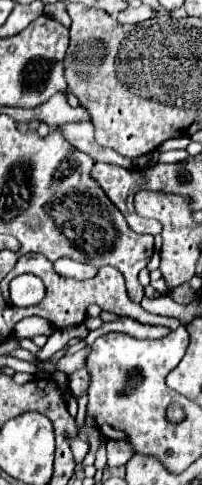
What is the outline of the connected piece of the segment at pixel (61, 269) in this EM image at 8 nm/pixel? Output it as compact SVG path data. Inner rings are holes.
M59 258L59 260L55 262L55 270L57 270L61 276L79 278L79 280L83 280L83 276L97 276L97 268L95 268L95 266L77 262L77 260L73 260L73 258Z

